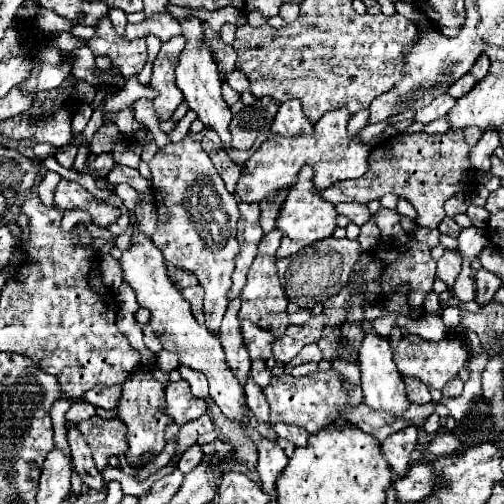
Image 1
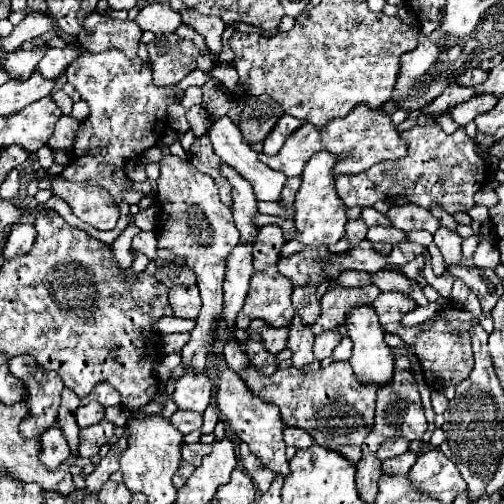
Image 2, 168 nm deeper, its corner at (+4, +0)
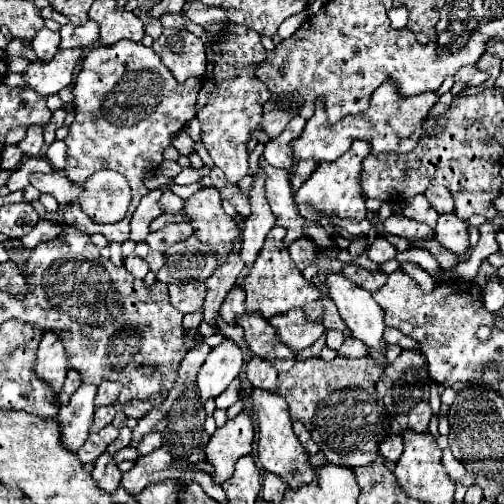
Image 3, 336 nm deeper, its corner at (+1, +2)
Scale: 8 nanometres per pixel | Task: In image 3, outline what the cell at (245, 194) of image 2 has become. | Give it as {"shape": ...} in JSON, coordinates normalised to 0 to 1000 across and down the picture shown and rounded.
{"shape":[[[460,46],[429,50],[417,58],[425,69],[425,85],[409,97],[413,133],[405,149],[405,173],[393,185],[389,232],[401,252],[401,284],[413,296],[421,319],[444,339],[448,355],[464,367],[476,363],[492,347],[492,272],[496,260],[516,248],[520,208],[532,200],[532,173],[508,157],[504,125],[524,121],[524,93],[516,85],[516,69],[504,58],[472,54]]]}

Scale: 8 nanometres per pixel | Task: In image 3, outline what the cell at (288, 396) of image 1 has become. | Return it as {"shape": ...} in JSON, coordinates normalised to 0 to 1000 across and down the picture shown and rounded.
{"shape":[[[671,704],[655,720],[611,712],[587,720],[567,740],[548,740],[532,716],[500,708],[488,716],[484,732],[504,768],[556,780],[571,796],[575,827],[607,843],[623,879],[643,895],[651,915],[702,931],[746,911],[750,879],[770,855],[770,819],[746,788],[746,756],[754,752],[762,724],[738,724],[730,708],[692,712]]]}

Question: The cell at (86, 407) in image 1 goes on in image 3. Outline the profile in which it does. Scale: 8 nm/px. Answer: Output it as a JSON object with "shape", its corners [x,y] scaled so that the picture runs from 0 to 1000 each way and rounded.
{"shape":[[[218,804],[218,808],[194,808],[190,819],[187,819],[187,835],[183,835],[179,855],[198,855],[198,851],[210,847],[214,839],[222,839],[226,819],[230,819],[230,815],[226,815],[222,804]]]}

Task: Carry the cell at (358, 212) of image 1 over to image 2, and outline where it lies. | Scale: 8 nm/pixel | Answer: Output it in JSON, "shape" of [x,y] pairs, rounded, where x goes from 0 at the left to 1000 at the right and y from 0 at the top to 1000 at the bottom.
{"shape":[[[724,411],[716,431],[720,431],[720,438],[728,442],[728,450],[736,450],[736,446],[760,446],[760,450],[776,450],[776,442],[772,442],[768,427],[760,427],[760,423],[744,419],[740,411]]]}

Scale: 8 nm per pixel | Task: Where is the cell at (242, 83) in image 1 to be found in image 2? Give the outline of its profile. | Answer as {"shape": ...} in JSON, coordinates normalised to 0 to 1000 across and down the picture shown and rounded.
{"shape":[[[359,46],[359,54],[351,54],[351,69],[355,69],[359,77],[379,77],[399,101],[407,101],[407,77],[403,77],[403,69],[395,69],[383,54]]]}

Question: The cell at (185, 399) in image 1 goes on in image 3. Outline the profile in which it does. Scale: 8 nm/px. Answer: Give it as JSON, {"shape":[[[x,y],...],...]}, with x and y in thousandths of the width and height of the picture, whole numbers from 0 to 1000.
{"shape":[[[448,673],[413,704],[413,720],[393,740],[393,796],[405,804],[413,792],[429,792],[476,740],[484,704],[476,688]]]}

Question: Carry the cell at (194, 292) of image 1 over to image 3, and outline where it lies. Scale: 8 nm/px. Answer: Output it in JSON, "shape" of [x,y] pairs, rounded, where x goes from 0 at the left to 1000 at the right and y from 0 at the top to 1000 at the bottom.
{"shape":[[[405,562],[337,565],[337,597],[357,621],[389,621],[405,605]]]}

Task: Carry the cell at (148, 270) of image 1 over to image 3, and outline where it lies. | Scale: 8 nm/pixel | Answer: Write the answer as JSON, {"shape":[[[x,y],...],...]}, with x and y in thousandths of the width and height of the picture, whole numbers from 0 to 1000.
{"shape":[[[504,772],[488,780],[488,792],[496,796],[496,812],[512,835],[512,915],[528,935],[552,938],[575,966],[595,966],[607,954],[619,954],[619,923],[611,919],[611,907],[591,879],[583,855],[579,855],[579,831],[571,823],[571,804],[563,788],[524,776],[524,772]]]}

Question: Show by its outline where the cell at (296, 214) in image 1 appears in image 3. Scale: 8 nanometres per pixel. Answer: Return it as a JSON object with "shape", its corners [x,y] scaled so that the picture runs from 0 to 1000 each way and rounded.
{"shape":[[[706,276],[698,280],[694,296],[671,312],[659,323],[639,319],[627,339],[611,351],[611,359],[603,359],[603,367],[591,375],[587,383],[587,403],[591,407],[611,407],[635,423],[643,423],[643,431],[671,431],[671,435],[702,435],[702,438],[718,438],[726,435],[726,391],[718,387],[714,375],[714,327],[722,319],[722,312],[730,308],[730,280]]]}

